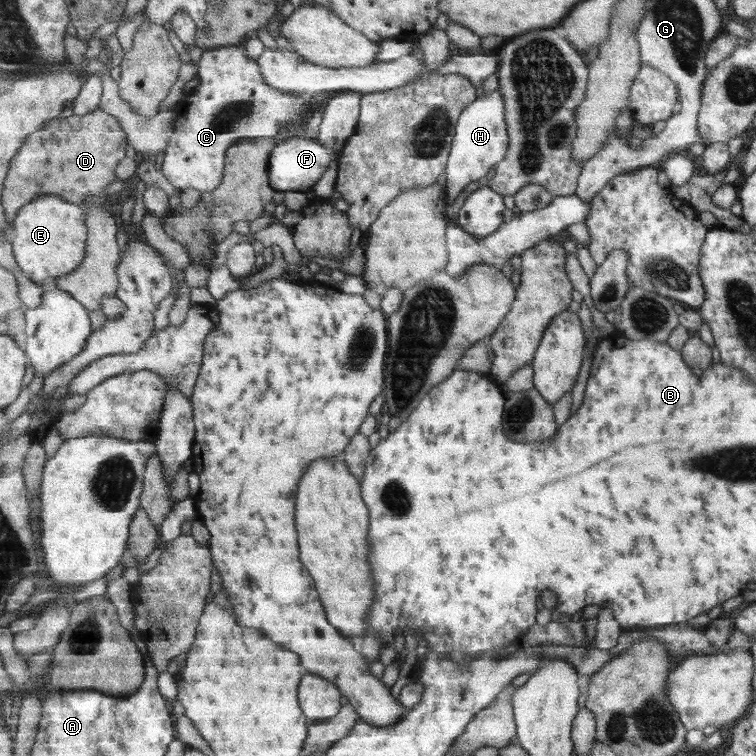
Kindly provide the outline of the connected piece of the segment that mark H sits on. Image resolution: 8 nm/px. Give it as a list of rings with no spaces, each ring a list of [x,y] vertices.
[[[498,89],[483,92],[461,113],[446,170],[445,191],[448,205],[455,204],[461,192],[494,168],[508,150],[507,123],[503,122],[503,95]]]

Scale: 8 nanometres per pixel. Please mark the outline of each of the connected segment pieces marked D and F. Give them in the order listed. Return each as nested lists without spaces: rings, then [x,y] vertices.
[[[101,108],[83,116],[74,114],[62,120],[54,119],[50,125],[31,133],[26,143],[20,148],[20,152],[13,158],[7,181],[5,181],[2,202],[9,226],[13,226],[13,221],[23,206],[29,205],[41,195],[54,195],[66,202],[81,206],[83,206],[85,198],[89,198],[89,196],[107,196],[109,184],[117,181],[117,167],[127,156],[125,148],[128,143],[128,134],[121,126],[120,119],[112,114],[107,114]]]
[[[310,134],[305,138],[287,138],[279,140],[272,150],[269,161],[269,182],[273,190],[287,192],[293,190],[312,195],[313,187],[321,181],[330,164],[338,158],[338,151],[323,146],[317,138]]]

